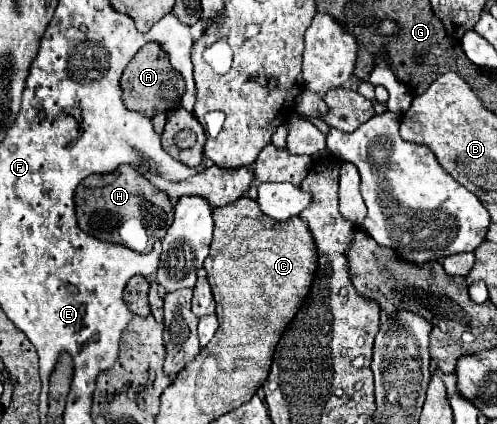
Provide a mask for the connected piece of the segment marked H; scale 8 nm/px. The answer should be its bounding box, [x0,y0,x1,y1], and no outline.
[75,164,173,244]

